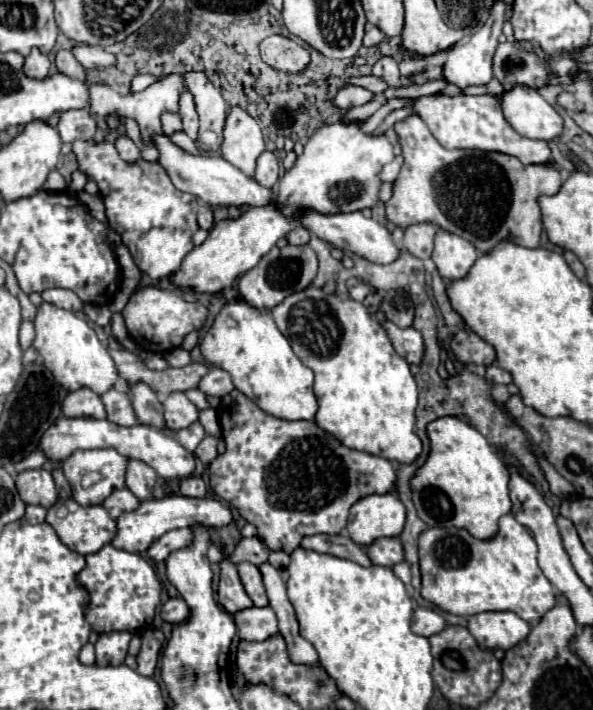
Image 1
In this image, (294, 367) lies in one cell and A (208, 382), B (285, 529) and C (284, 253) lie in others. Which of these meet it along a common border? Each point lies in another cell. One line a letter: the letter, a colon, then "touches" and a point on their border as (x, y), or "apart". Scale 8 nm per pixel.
A: touches (225, 371)
B: touches (269, 413)
C: touches (249, 303)

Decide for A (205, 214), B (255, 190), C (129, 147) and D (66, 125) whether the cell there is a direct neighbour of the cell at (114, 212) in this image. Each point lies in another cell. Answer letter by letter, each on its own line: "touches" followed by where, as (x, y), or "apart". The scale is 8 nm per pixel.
A: touches (197, 214)
B: touches (175, 185)
C: touches (123, 159)
D: touches (81, 139)

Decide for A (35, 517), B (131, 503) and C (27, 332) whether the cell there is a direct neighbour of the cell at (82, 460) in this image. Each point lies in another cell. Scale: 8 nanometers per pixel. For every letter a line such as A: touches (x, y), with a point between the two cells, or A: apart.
A: apart
B: touches (111, 493)
C: apart

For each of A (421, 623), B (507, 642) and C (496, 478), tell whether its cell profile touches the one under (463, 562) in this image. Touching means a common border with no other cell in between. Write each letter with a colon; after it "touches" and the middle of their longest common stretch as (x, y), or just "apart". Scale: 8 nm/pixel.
A: touches (435, 607)
B: touches (502, 610)
C: touches (470, 531)

